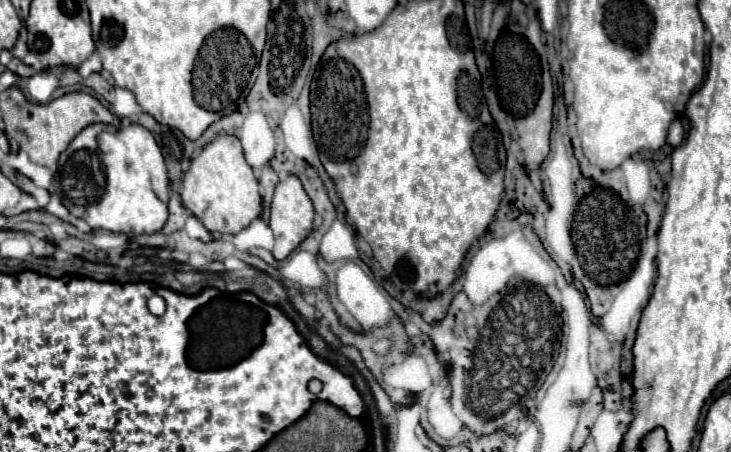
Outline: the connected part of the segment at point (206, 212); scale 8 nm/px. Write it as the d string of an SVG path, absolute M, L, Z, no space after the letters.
M217 136L217 140L207 144L203 148L203 152L191 162L191 168L183 176L181 200L183 200L185 208L191 210L211 234L215 234L215 232L219 232L219 234L237 234L243 228L247 228L255 218L261 216L259 184L257 184L257 178L253 176L251 166L245 162L241 142L235 136Z

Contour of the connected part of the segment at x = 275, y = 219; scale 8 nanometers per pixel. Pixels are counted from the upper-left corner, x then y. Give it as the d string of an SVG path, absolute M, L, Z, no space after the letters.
M297 176L279 182L271 202L271 230L275 234L275 260L285 260L313 230L315 210Z

